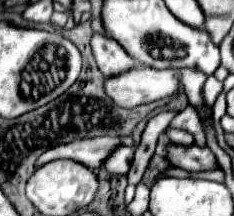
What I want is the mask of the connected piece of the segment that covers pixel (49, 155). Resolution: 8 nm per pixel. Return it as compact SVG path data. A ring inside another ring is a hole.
M86 137L86 139L76 139L70 143L56 145L52 149L46 149L38 161L36 167L54 161L54 159L74 159L78 163L84 163L90 169L98 169L104 163L104 157L118 145L120 141L116 137Z

